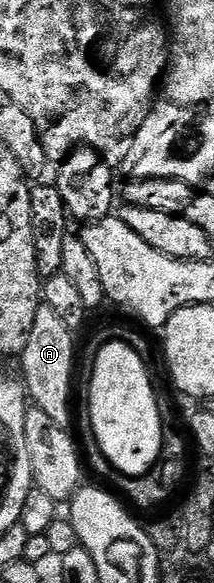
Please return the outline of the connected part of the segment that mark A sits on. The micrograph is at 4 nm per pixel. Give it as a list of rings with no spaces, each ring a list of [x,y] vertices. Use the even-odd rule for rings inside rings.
[[[40,302],[37,317],[33,317],[33,329],[25,345],[22,382],[25,384],[30,402],[40,407],[57,425],[70,428],[71,424],[71,374],[75,371],[76,336],[65,326],[65,321],[49,305]]]

